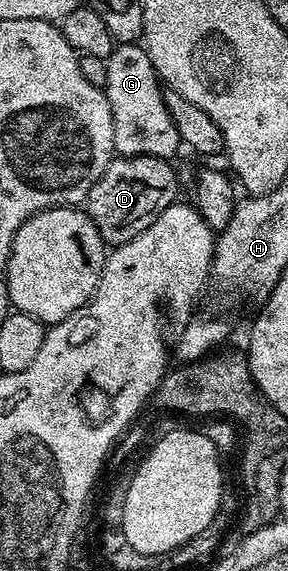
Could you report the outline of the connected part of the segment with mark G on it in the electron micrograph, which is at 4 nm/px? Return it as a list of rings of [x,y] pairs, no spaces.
[[[138,43],[115,44],[112,55],[106,58],[108,79],[104,90],[114,124],[114,147],[123,157],[165,157],[173,158],[173,153],[180,149],[176,123],[172,123],[172,115],[168,113],[164,86],[158,80],[158,73],[154,70],[152,59],[145,48]]]

